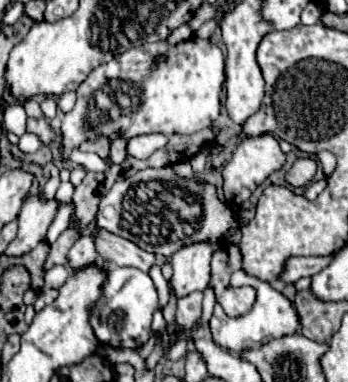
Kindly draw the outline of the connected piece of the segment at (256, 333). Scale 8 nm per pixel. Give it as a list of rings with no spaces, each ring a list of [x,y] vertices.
[[[242,269],[234,271],[234,275],[230,277],[230,283],[234,287],[252,285],[256,289],[256,303],[248,315],[238,317],[238,319],[228,317],[221,305],[215,304],[212,319],[210,319],[210,331],[212,331],[216,345],[220,345],[222,349],[228,349],[228,351],[240,351],[242,341],[260,343],[262,339],[278,339],[278,337],[294,335],[300,331],[298,311],[294,311],[294,303],[286,295],[282,295],[278,289],[274,289],[270,283],[266,283],[262,279],[254,279],[252,275],[246,275]]]

